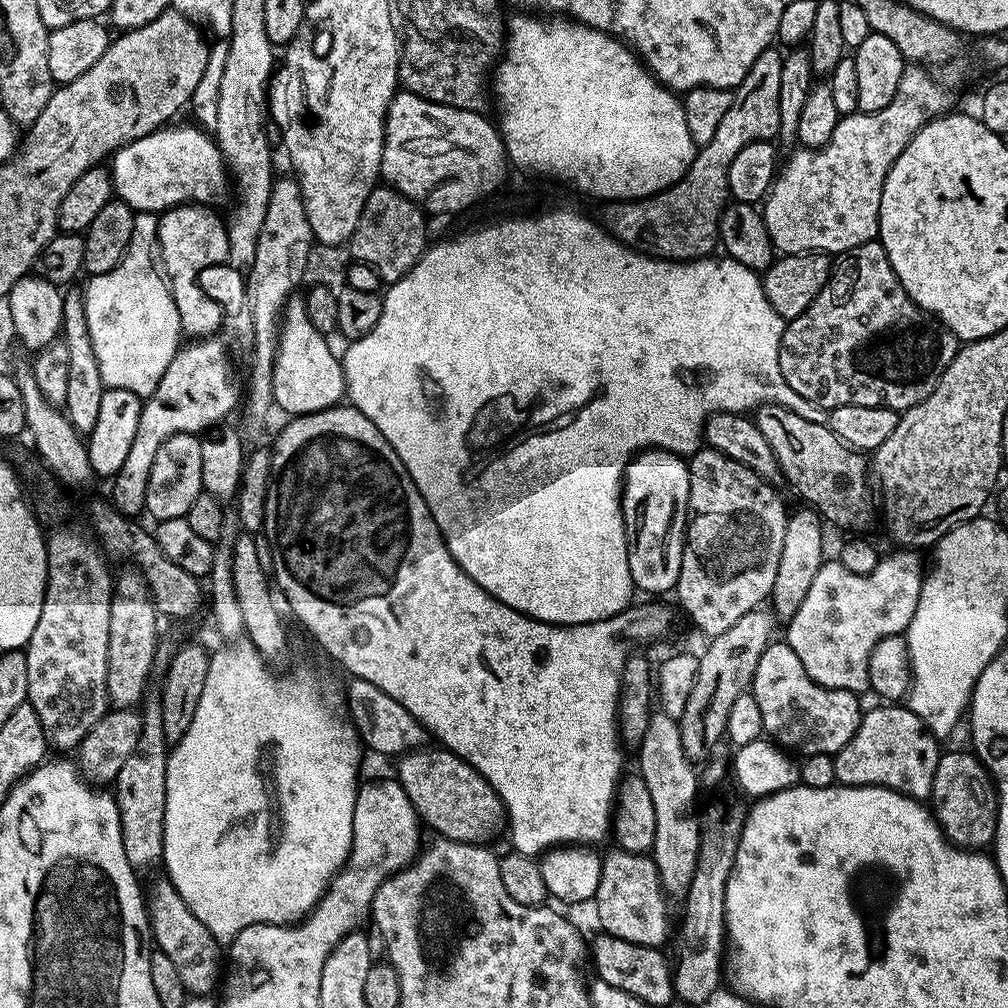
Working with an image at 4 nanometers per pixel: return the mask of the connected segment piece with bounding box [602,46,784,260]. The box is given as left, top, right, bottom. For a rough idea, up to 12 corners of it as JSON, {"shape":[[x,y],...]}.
{"shape":[[781,49],[754,58],[677,184],[603,205],[613,240],[662,260],[717,247],[730,162],[780,131]]}

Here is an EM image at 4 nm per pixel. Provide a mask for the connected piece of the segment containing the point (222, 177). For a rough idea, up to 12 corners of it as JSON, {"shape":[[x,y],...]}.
{"shape":[[199,126],[138,138],[110,157],[136,212],[208,206],[229,187]]}

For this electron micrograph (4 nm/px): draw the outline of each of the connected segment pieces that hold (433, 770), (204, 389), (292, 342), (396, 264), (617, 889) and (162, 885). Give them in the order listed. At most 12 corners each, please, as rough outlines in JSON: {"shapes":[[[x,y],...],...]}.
{"shapes":[[[442,747],[397,761],[421,821],[459,844],[506,828],[494,786]],[[193,339],[143,401],[110,503],[146,509],[158,446],[236,408],[230,348]],[[303,295],[283,309],[275,407],[289,417],[345,399],[344,366],[310,326]],[[378,186],[346,245],[385,285],[429,247],[425,209]],[[651,855],[603,857],[605,933],[660,948],[674,924]],[[172,881],[147,901],[150,936],[192,996],[222,980],[222,945]]]}

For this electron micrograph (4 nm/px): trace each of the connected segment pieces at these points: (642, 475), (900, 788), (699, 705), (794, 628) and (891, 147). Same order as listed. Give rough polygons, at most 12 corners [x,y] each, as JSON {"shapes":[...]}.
{"shapes":[[[688,460],[624,469],[633,585],[671,593],[688,526]],[[906,706],[860,717],[836,783],[927,801],[942,755]],[[767,607],[742,614],[699,653],[678,713],[682,750],[707,761],[730,706],[773,643]],[[926,564],[820,567],[786,624],[815,684],[869,691],[874,646],[907,633]],[[908,64],[762,201],[777,253],[876,240],[882,186],[953,93]]]}

